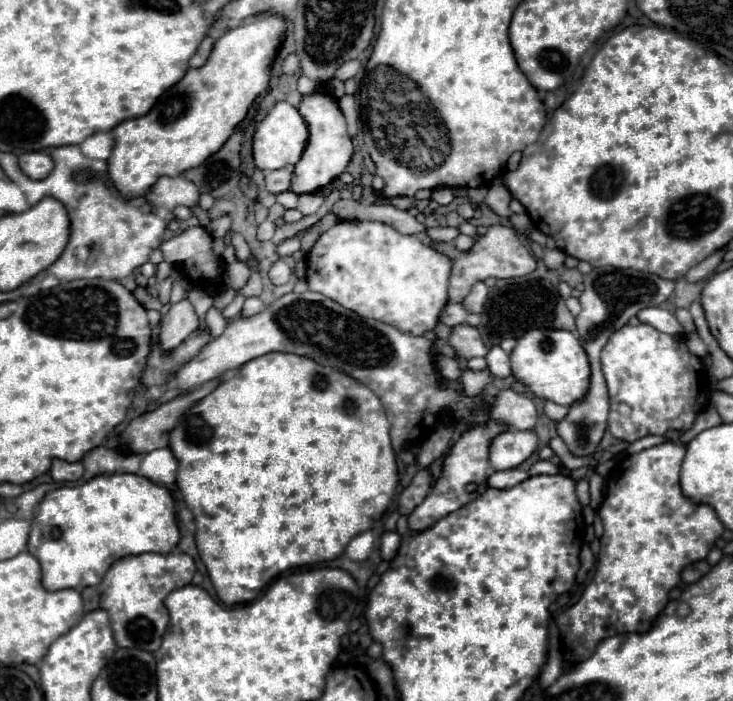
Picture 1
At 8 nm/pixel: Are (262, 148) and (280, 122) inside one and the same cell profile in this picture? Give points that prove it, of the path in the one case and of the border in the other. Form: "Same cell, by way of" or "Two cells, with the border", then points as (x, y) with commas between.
Same cell, by way of (277, 138)

